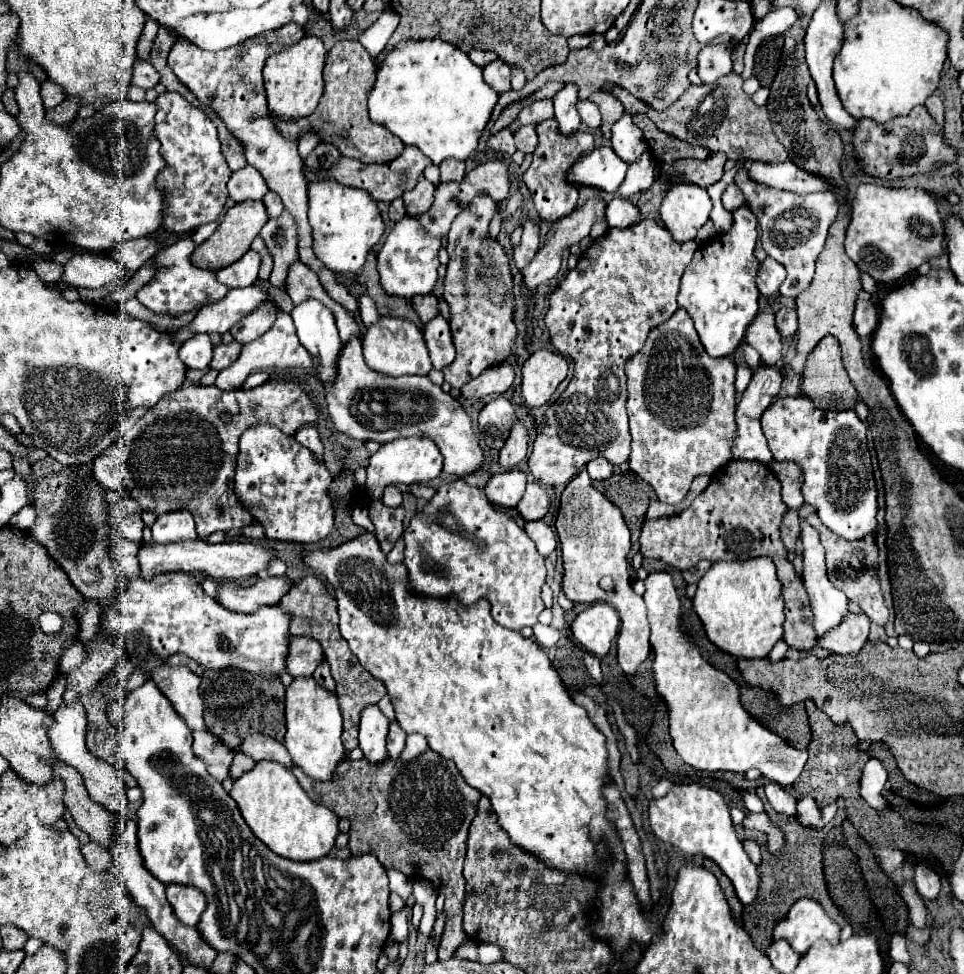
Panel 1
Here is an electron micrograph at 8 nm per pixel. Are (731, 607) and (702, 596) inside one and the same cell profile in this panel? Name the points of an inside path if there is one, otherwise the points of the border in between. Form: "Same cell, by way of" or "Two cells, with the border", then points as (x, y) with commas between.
Same cell, by way of (716, 598)

